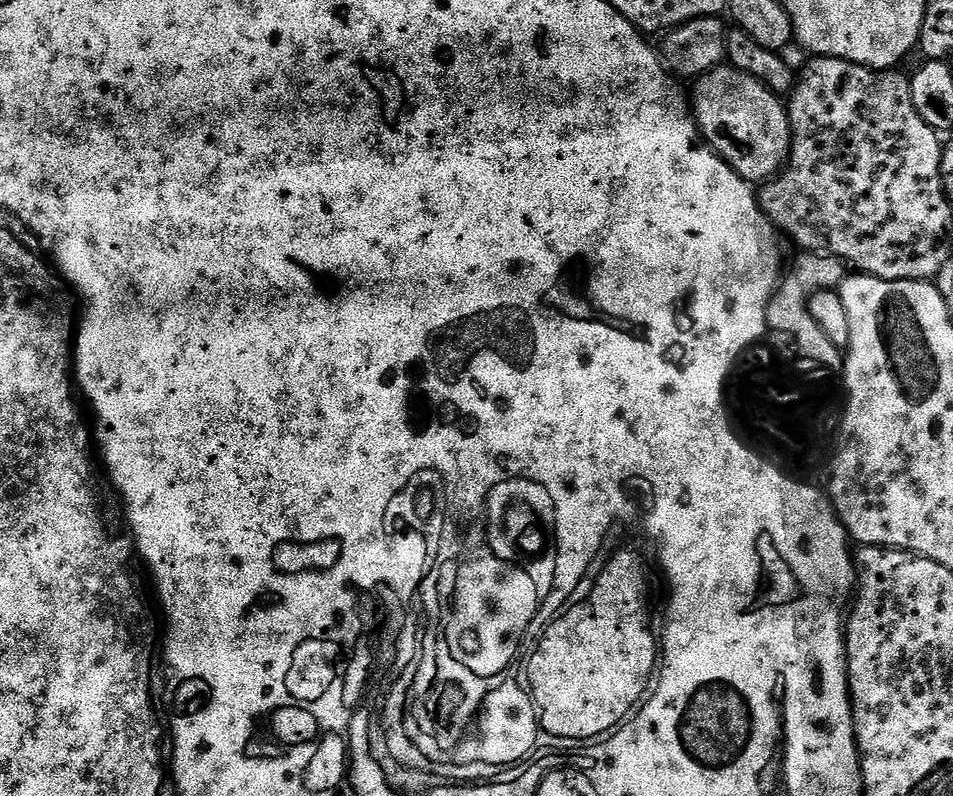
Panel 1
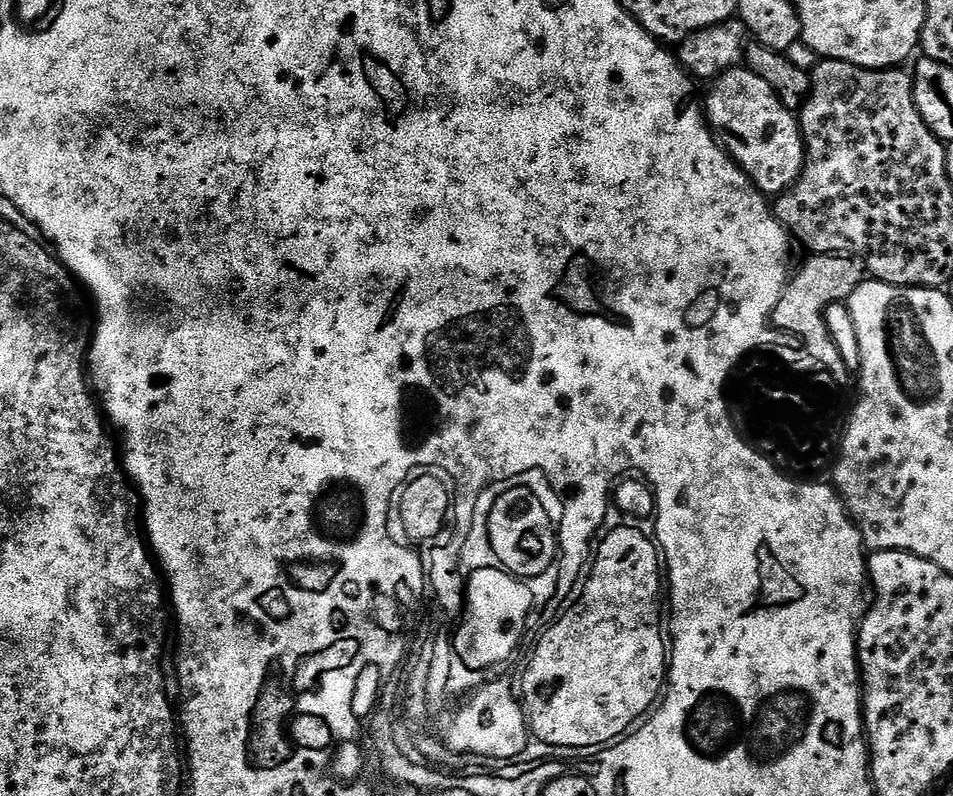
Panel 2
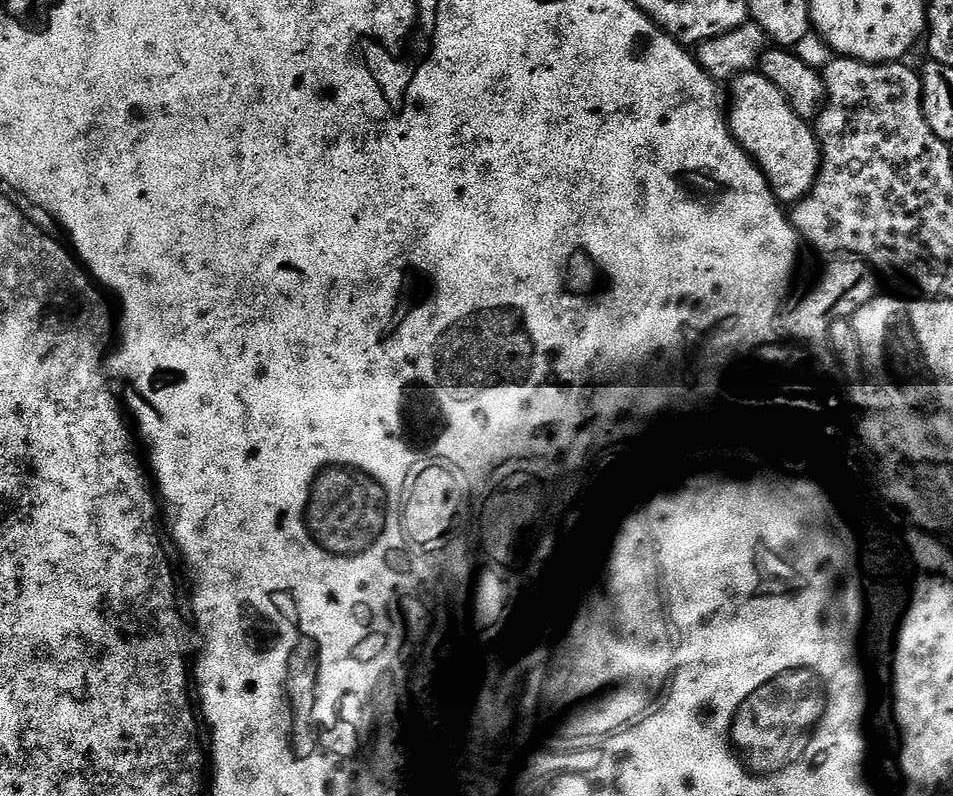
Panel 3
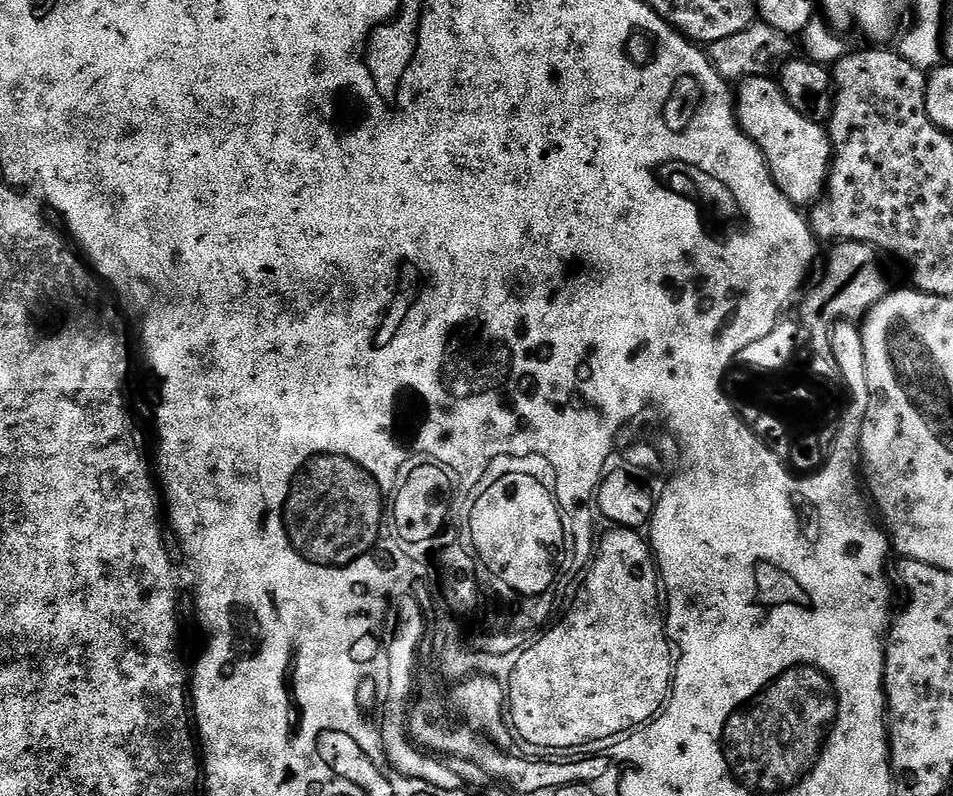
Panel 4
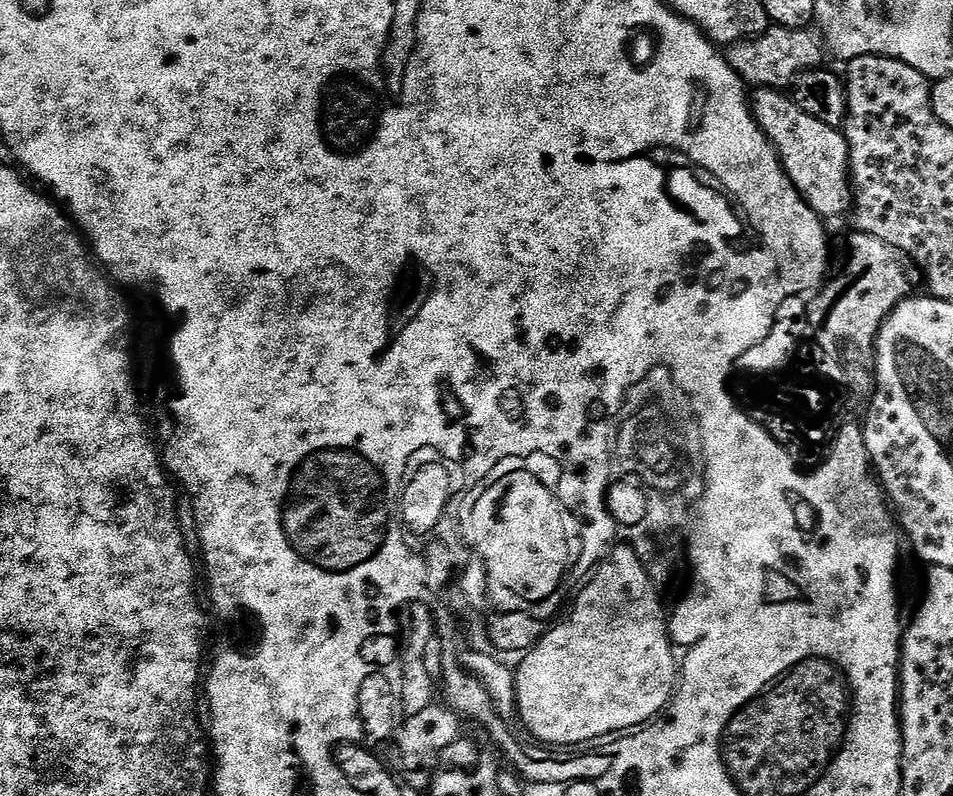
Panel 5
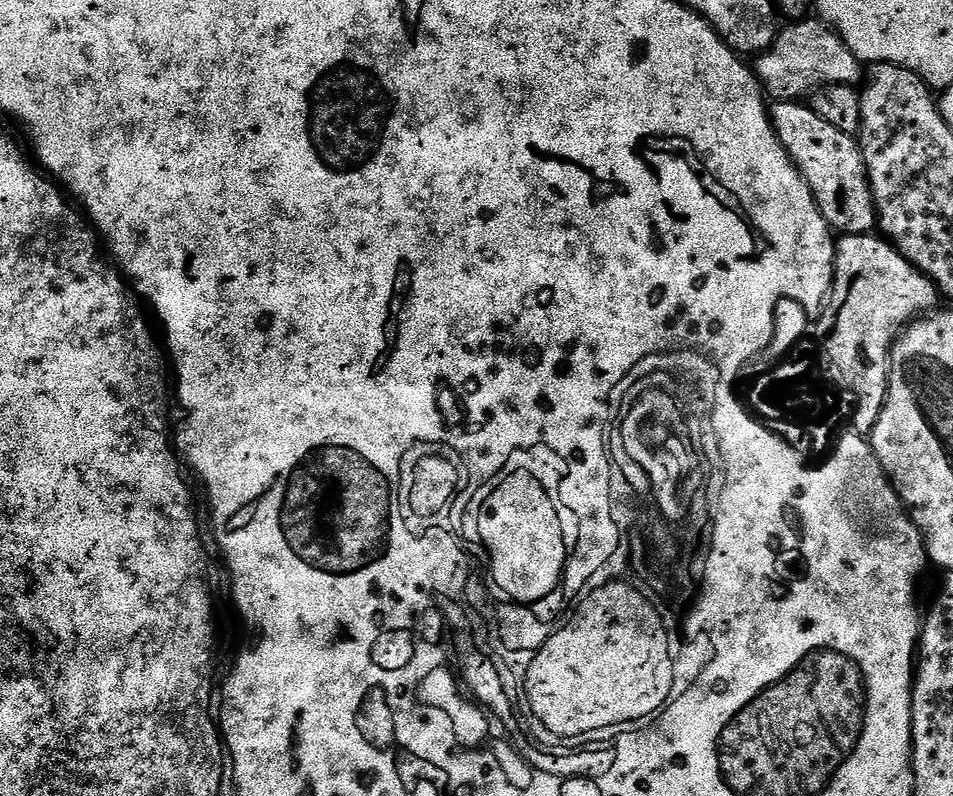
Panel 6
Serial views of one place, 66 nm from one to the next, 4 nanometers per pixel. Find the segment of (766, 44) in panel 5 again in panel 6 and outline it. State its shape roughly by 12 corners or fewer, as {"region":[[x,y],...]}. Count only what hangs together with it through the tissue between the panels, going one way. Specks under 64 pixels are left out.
{"region":[[819,18],[777,31],[755,57],[773,101],[856,86],[865,65]]}

